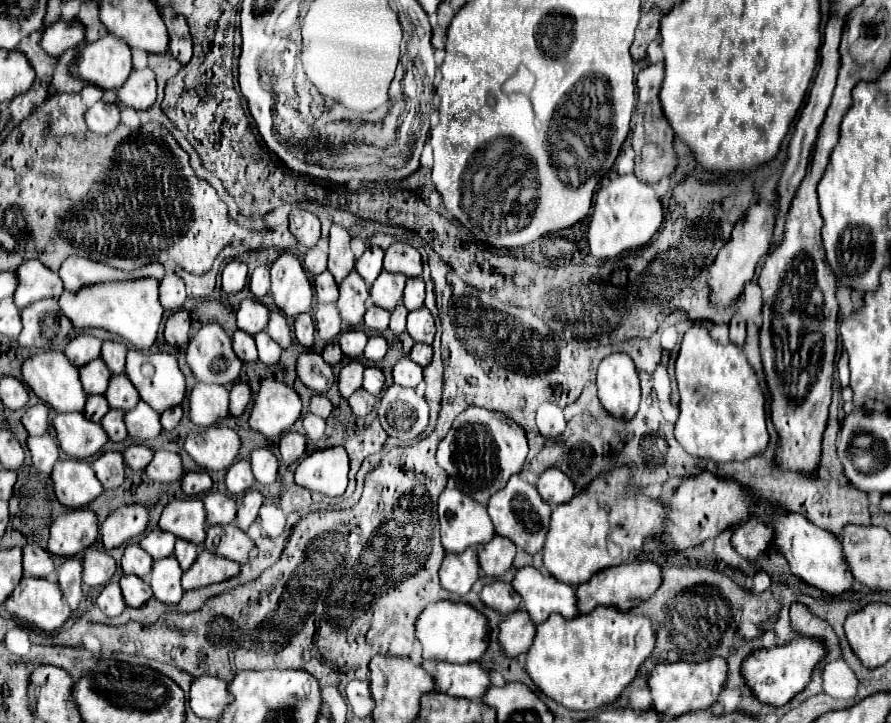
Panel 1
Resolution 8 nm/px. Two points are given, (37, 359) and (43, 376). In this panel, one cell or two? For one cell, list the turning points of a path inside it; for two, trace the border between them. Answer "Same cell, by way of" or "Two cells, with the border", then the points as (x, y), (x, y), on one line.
Same cell, by way of (38, 368)

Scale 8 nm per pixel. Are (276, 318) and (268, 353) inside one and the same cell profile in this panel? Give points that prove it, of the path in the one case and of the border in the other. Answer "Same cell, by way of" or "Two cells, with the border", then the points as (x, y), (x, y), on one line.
Two cells, with the border (265, 330), (267, 332), (267, 335), (269, 335), (269, 337), (276, 343), (276, 346), (281, 347), (282, 350)

